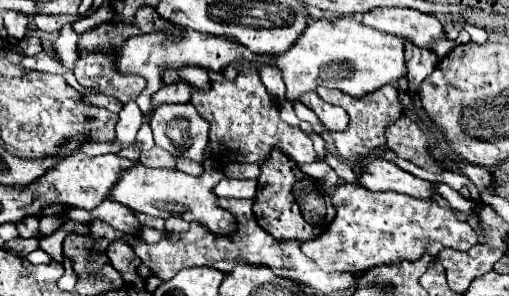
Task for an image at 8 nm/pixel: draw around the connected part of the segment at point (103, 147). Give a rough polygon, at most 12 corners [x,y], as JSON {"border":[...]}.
{"border":[[127,102],[118,114],[113,144],[83,144],[81,152],[97,156],[121,152],[135,144],[143,112]]}

